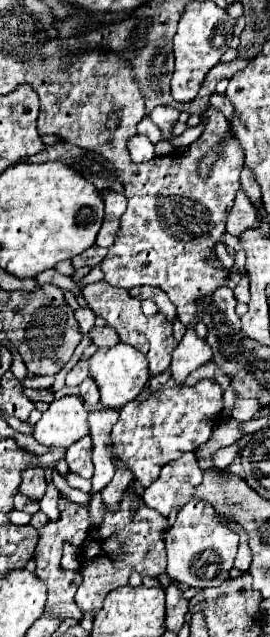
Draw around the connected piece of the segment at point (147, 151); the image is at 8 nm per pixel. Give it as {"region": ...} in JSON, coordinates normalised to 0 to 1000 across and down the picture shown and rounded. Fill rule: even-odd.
{"region":[[[493,212],[478,221],[470,221],[470,234],[485,240],[485,250],[500,256],[537,256],[537,253],[559,253],[574,246],[574,237],[567,237],[567,224],[530,215],[530,212]]]}

